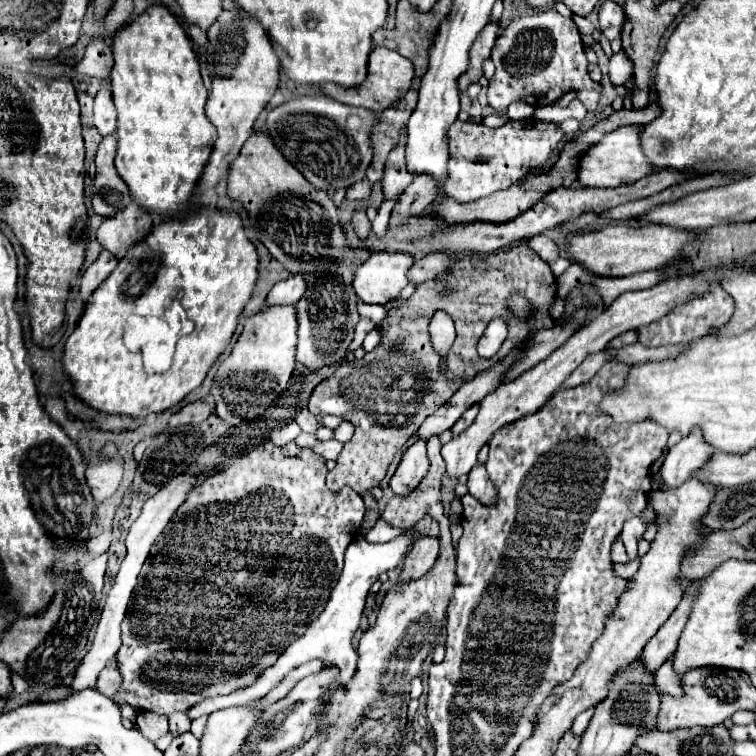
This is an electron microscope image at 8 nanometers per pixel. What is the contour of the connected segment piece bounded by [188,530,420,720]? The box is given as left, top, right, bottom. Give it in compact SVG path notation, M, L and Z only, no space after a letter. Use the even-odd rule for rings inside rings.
M410 530L410 532L404 532L404 536L400 536L400 540L392 540L392 544L374 546L374 544L364 544L364 538L356 536L352 540L352 544L348 546L348 550L346 550L344 570L342 570L340 580L334 586L328 602L326 602L326 608L322 610L322 614L316 620L310 622L306 634L300 636L300 638L296 638L292 644L288 644L282 650L282 654L278 656L278 660L270 668L266 668L266 670L262 670L258 674L258 678L256 678L254 684L250 684L246 688L240 688L240 690L234 690L234 692L230 692L226 696L206 698L206 700L194 704L188 710L188 718L196 720L202 714L212 714L212 712L222 710L226 706L246 706L246 704L250 704L250 702L254 702L258 698L264 698L290 670L294 670L298 664L308 662L308 660L320 660L324 664L322 668L338 668L340 682L350 680L354 664L356 664L356 654L352 652L352 636L358 630L358 624L360 624L360 618L362 618L362 610L366 606L368 590L370 590L370 586L376 582L376 578L382 572L388 572L388 570L392 570L392 568L398 566L398 562L406 556L410 544L416 538L420 538L420 534L414 532L414 530Z

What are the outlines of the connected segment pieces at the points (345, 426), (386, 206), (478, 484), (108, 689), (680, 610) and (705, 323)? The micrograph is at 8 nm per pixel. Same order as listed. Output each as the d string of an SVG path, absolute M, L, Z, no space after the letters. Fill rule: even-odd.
M342 422L336 430L334 430L334 438L340 440L340 442L348 442L354 434L354 426L350 422Z
M398 197L383 202L378 209L378 214L376 218L372 221L372 228L377 235L385 233L385 231L387 230L389 218L397 199Z
M476 464L468 474L468 490L482 506L496 506L496 488L488 478L488 472L482 464Z
M106 666L100 674L98 674L98 682L96 682L96 690L108 698L112 698L116 694L116 684L120 684L120 674L116 672L114 666Z
M690 582L686 588L686 596L682 598L682 602L678 604L678 608L672 612L672 616L664 622L664 626L656 632L656 636L644 646L640 662L644 664L644 668L648 672L656 672L656 668L660 668L676 650L678 644L678 636L686 624L686 616L690 612L690 602L694 600L698 590L698 582Z
M710 286L700 298L694 298L692 302L680 304L674 310L670 310L666 316L662 316L660 320L638 328L638 342L644 346L666 346L666 344L684 344L684 342L692 342L700 336L706 336L714 330L720 330L734 314L734 300L732 296L728 296L722 286Z

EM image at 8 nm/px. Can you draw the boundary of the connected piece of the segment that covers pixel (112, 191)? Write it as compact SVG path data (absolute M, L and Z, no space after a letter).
M106 136L98 144L96 152L96 176L94 176L94 188L92 188L92 210L100 216L114 216L118 210L124 210L132 198L128 192L128 186L118 176L114 168L114 156L116 156L116 136Z

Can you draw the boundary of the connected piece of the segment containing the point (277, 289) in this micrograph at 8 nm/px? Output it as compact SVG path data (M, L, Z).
M294 274L280 280L268 294L266 304L296 304L306 292L306 280L302 274Z

